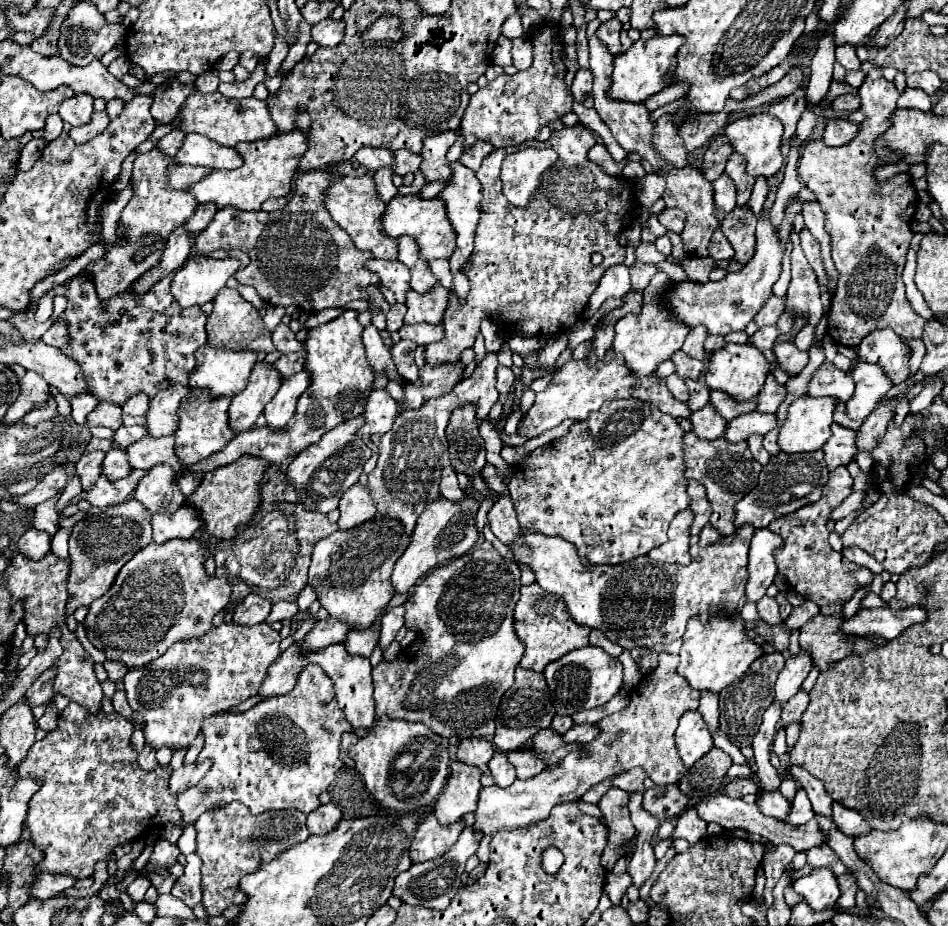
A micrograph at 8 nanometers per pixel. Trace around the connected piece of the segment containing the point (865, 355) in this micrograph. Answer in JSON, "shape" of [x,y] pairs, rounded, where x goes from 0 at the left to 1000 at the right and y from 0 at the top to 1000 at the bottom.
{"shape":[[[941,355],[920,357],[903,379],[911,390],[932,394],[932,401],[945,416],[956,411],[960,405],[960,375]]]}

